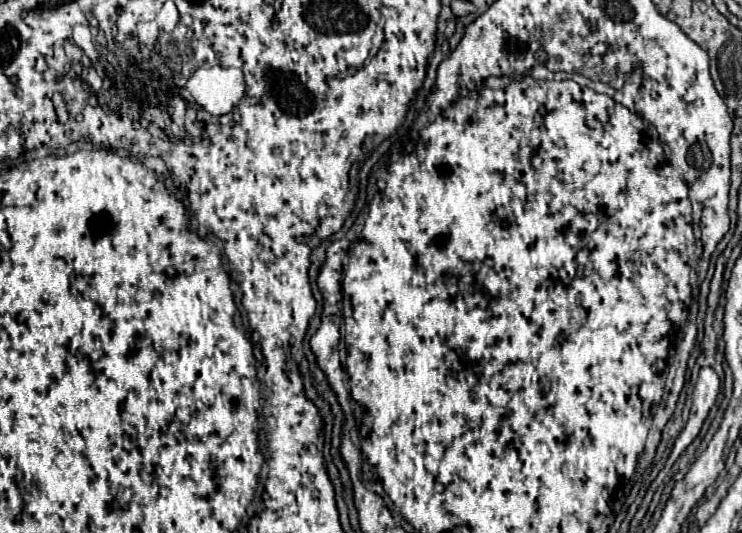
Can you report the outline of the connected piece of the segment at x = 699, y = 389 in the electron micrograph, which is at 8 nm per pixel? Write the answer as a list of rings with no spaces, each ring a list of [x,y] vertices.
[[[703,367],[699,371],[699,379],[695,383],[695,389],[693,389],[693,407],[691,407],[691,415],[689,415],[689,421],[685,425],[685,429],[681,431],[681,435],[677,437],[675,445],[673,445],[673,451],[667,459],[667,467],[673,465],[677,461],[677,457],[693,443],[693,439],[699,435],[701,431],[701,425],[705,421],[705,417],[709,415],[709,409],[715,405],[717,401],[717,395],[719,395],[719,387],[721,387],[721,381],[717,377],[717,373],[711,369],[711,367]]]

